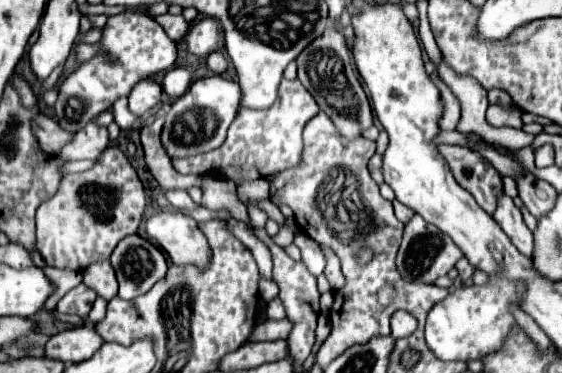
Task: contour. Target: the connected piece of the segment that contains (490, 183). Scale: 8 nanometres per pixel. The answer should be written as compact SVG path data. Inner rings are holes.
M438 145L440 155L448 161L454 179L464 187L476 203L486 211L494 213L498 195L502 195L502 175L484 159L480 153L460 145Z

